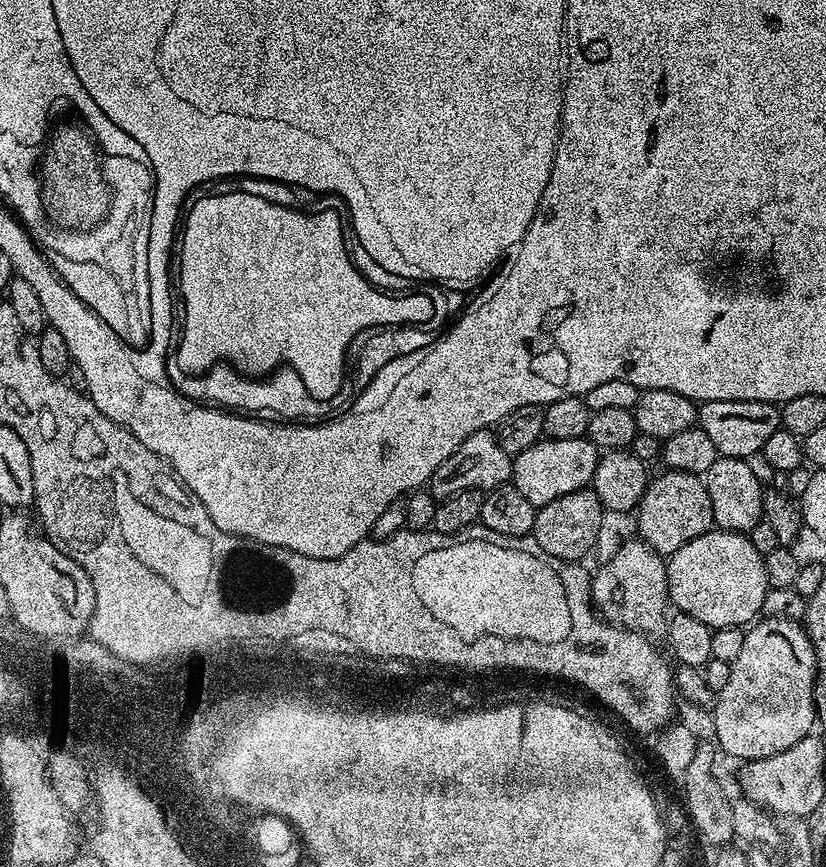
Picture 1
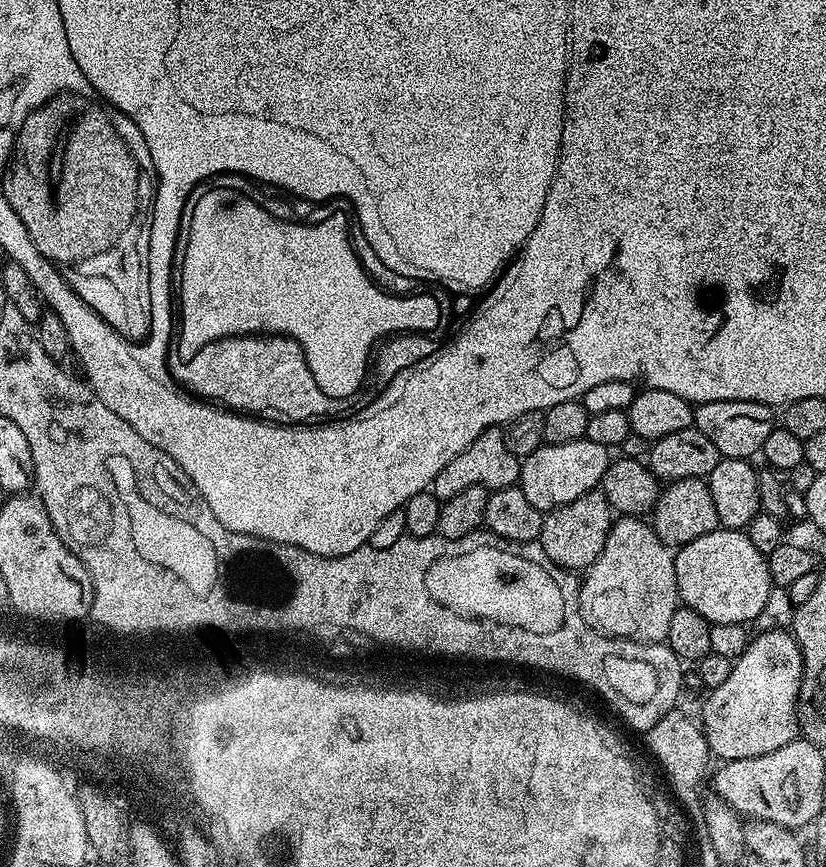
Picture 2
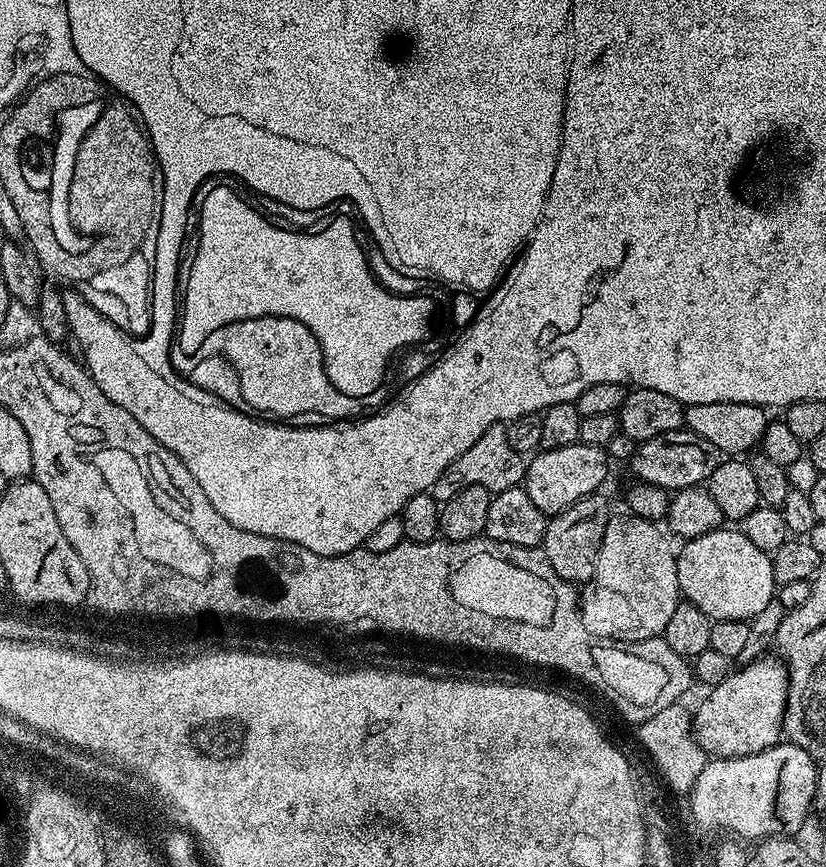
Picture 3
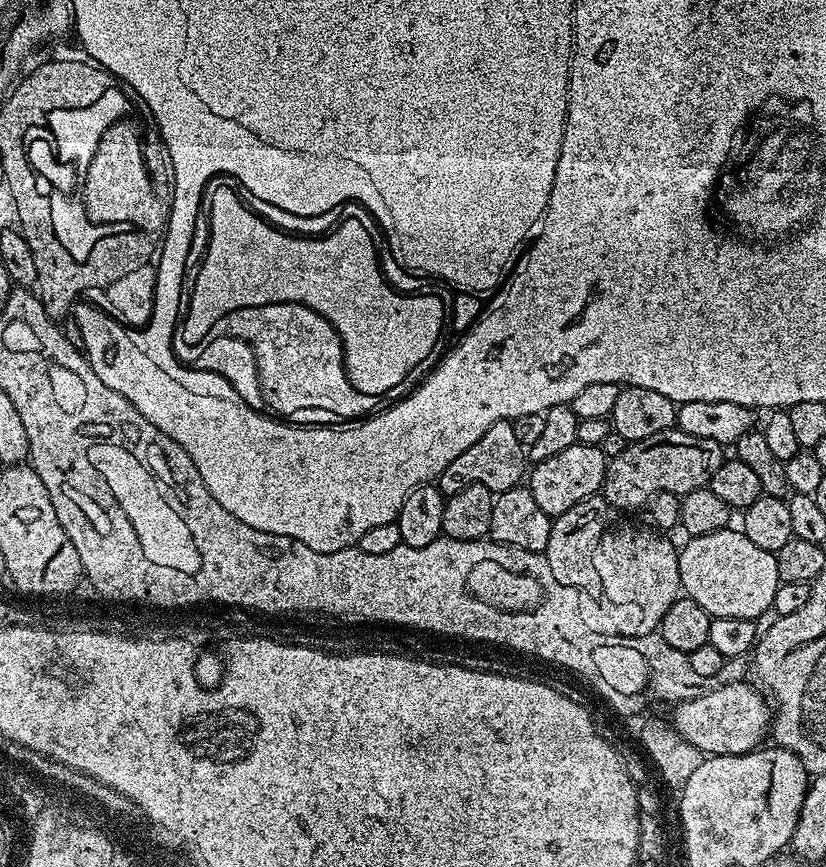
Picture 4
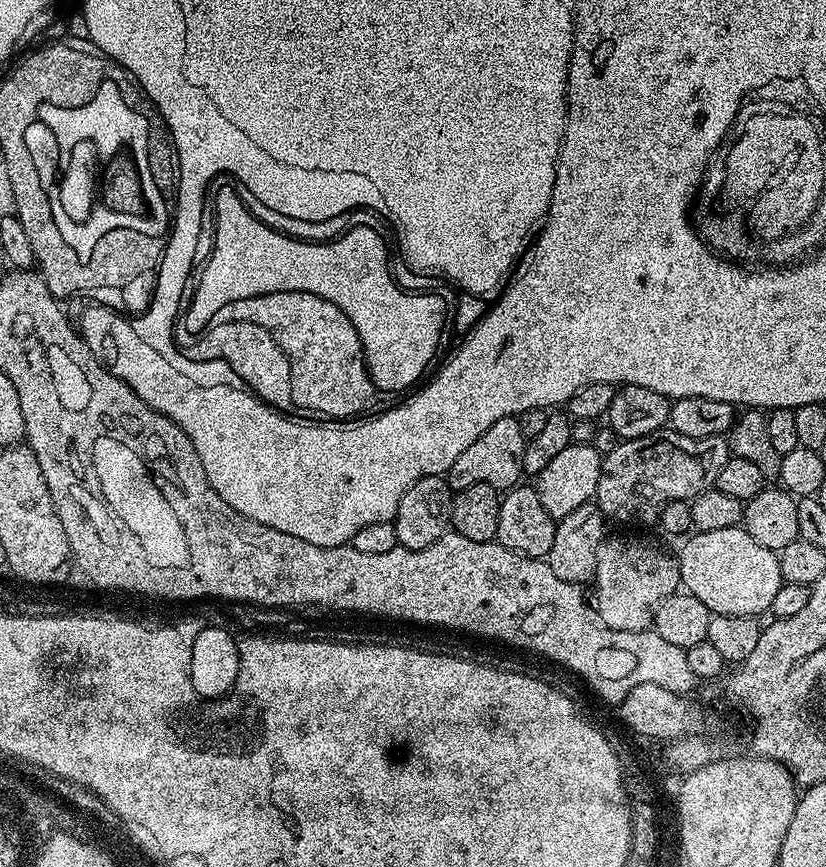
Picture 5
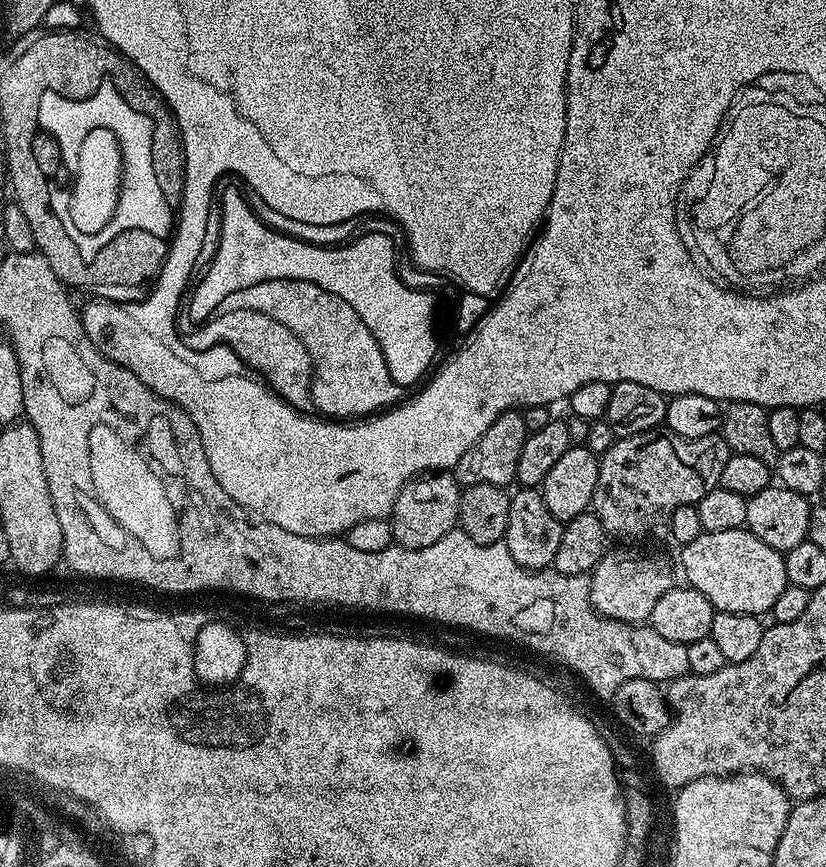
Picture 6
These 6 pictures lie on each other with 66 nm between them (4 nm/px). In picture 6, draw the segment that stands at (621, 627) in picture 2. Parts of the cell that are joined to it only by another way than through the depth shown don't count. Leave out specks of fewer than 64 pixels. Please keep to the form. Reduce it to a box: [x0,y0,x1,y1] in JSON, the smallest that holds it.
[589,550,673,625]

